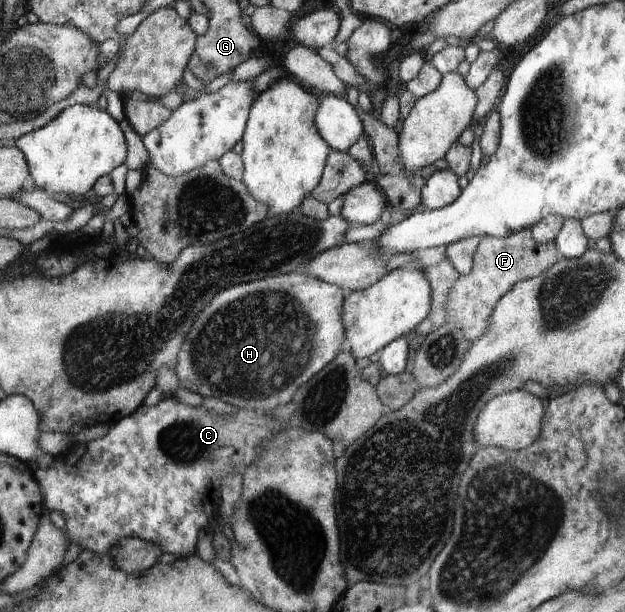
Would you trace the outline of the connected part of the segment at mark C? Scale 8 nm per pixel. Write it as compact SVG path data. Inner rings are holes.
M164 395L156 406L147 407L142 404L131 416L126 416L122 419L122 422L110 426L110 430L104 438L85 444L74 444L71 450L56 459L56 463L52 468L46 468L46 470L38 469L34 472L33 478L39 485L45 509L50 512L58 512L66 521L66 531L64 532L70 544L80 544L82 550L93 554L104 554L104 552L110 552L110 548L116 546L120 540L136 536L136 538L142 538L142 541L152 541L163 552L178 554L180 558L184 558L196 552L198 532L202 528L210 532L212 518L216 518L218 515L219 485L221 481L232 473L243 474L257 457L259 446L269 439L268 436L276 434L278 430L280 430L280 426L270 422L268 418L264 418L264 414L260 414L260 412L238 410L232 416L219 415L215 412L208 412L203 406L195 408L180 404L175 396Z

